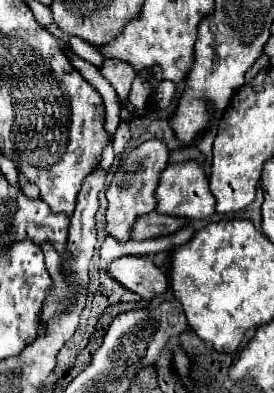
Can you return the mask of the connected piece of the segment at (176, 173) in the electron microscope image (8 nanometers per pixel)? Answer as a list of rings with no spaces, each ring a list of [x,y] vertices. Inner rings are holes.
[[[183,162],[183,164],[169,164],[167,170],[161,174],[159,188],[157,188],[157,208],[160,214],[177,216],[183,214],[185,218],[205,220],[215,214],[215,198],[209,190],[209,182],[205,178],[205,168],[199,162]]]

